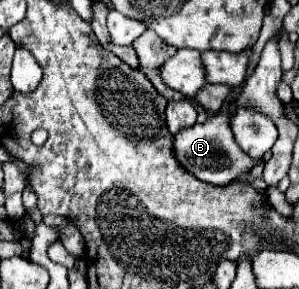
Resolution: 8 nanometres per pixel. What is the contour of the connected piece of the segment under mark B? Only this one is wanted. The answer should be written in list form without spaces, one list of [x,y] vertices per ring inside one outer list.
[[[245,81],[237,87],[231,89],[231,95],[227,97],[227,103],[223,103],[223,107],[219,109],[217,115],[209,115],[207,121],[203,123],[195,123],[193,127],[187,127],[185,131],[179,131],[173,137],[173,147],[175,147],[175,157],[179,159],[181,167],[187,167],[187,171],[191,171],[191,175],[203,179],[211,179],[211,181],[203,181],[203,183],[211,183],[211,185],[231,185],[235,183],[243,173],[249,173],[255,165],[257,159],[251,159],[235,141],[231,127],[229,127],[229,117],[227,117],[227,107],[231,107],[239,95],[239,91],[243,91]]]

